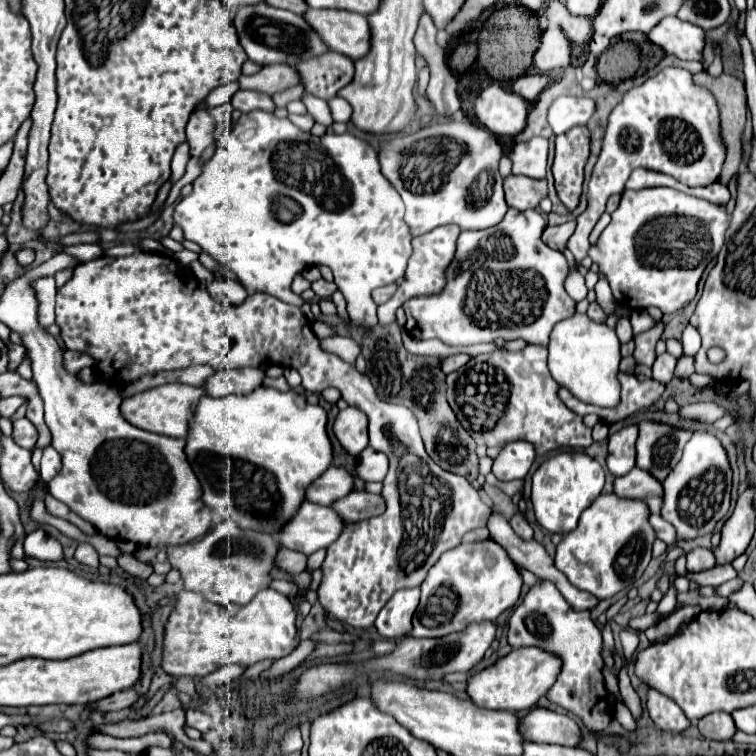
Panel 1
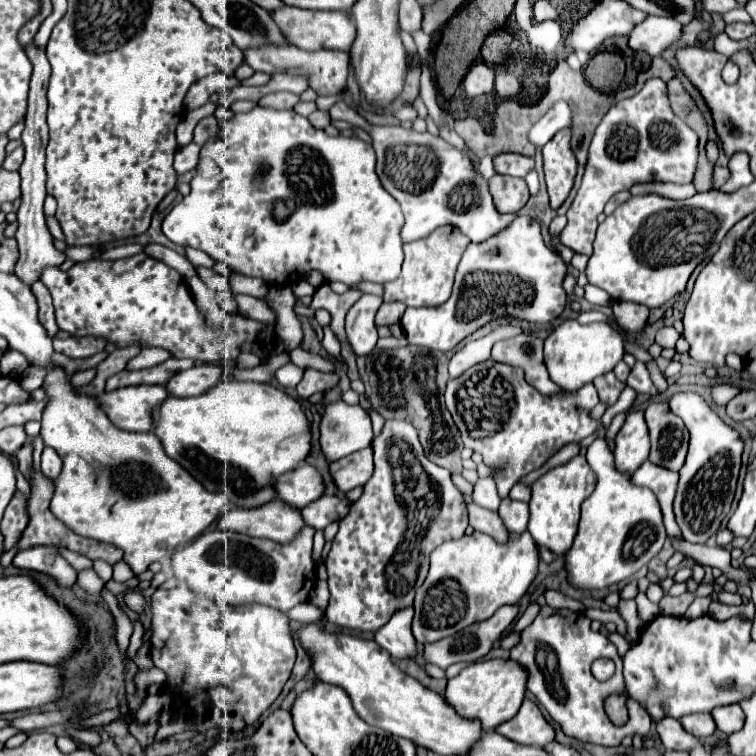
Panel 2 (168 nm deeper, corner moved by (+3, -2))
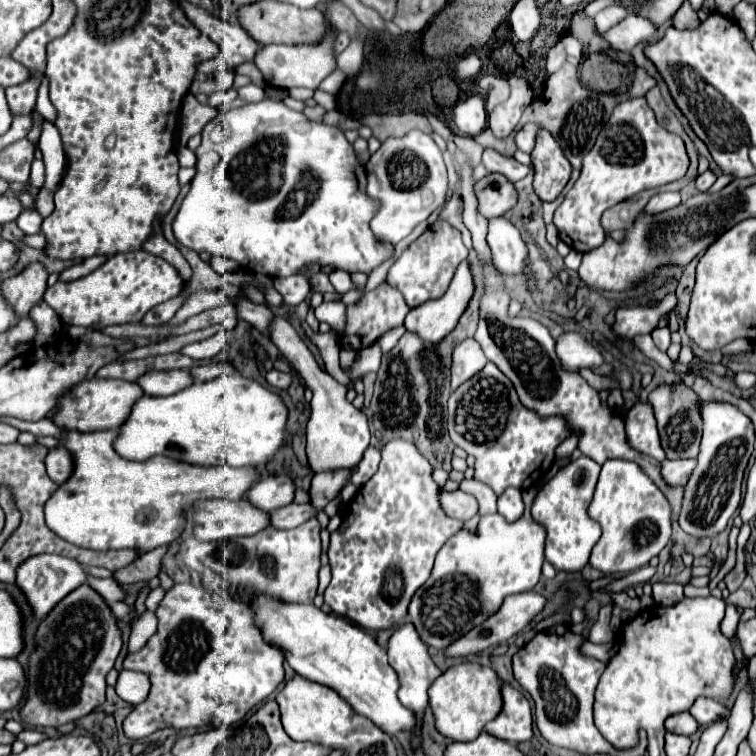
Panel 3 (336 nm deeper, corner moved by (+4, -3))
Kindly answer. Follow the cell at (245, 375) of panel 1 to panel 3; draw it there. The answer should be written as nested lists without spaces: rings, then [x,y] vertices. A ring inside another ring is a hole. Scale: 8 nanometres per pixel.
[[[148,371],[136,379],[146,395],[172,395],[192,383],[188,371]]]

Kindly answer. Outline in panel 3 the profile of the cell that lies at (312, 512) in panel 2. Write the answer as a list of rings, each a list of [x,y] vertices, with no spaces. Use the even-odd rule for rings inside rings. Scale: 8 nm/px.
[[[286,505],[280,507],[276,511],[270,513],[270,527],[274,529],[294,529],[298,525],[302,525],[304,521],[308,521],[308,517],[316,517],[318,511],[312,511],[310,505]]]

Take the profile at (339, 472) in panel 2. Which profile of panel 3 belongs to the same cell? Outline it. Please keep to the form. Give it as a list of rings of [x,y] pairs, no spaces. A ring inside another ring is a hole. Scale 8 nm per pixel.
[[[342,469],[342,471],[332,471],[332,473],[316,473],[312,477],[312,485],[310,485],[310,505],[314,509],[324,509],[324,497],[330,501],[334,499],[334,495],[340,493],[340,489],[344,487],[344,483],[348,481],[350,471]]]

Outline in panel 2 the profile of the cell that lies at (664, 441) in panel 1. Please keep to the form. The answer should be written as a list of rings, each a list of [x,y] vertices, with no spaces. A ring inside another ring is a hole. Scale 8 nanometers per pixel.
[[[649,404],[645,420],[651,438],[649,462],[677,472],[685,462],[689,442],[683,420],[675,416],[667,404]]]

